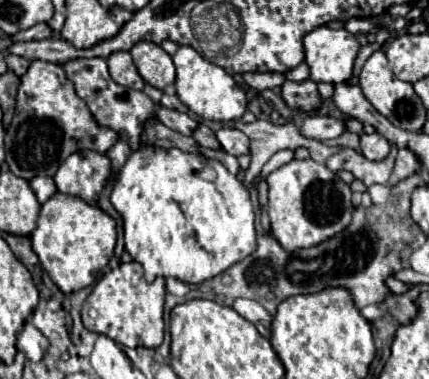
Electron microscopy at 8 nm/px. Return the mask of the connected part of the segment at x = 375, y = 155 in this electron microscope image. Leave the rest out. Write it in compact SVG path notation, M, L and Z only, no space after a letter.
M379 133L361 135L361 153L371 161L381 161L389 155L389 141Z

